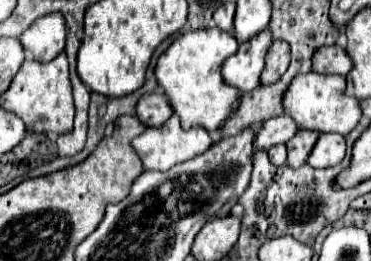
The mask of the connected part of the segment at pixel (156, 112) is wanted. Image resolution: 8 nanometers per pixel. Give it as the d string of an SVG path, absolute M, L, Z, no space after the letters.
M164 92L146 94L140 98L140 102L136 106L136 116L146 126L162 126L172 114L174 114L174 110Z

